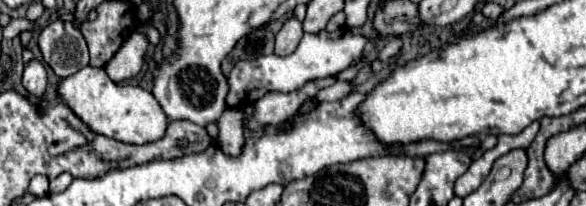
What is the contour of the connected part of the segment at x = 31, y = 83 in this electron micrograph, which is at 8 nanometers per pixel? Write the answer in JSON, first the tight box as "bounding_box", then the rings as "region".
{"bounding_box":[22,60,46,98],"region":[[[30,60],[26,66],[24,66],[24,74],[22,74],[22,86],[30,92],[30,94],[34,94],[34,96],[38,96],[38,98],[42,98],[44,96],[44,90],[46,90],[46,68],[42,66],[42,62],[40,60]]]}

